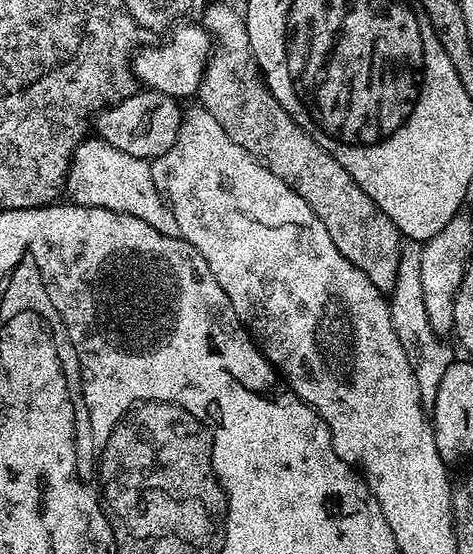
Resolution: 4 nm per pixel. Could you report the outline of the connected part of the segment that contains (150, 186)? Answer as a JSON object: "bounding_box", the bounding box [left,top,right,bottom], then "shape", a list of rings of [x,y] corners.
{"bounding_box":[66,136,179,237],"shape":[[[88,136],[80,142],[71,159],[71,170],[67,174],[66,193],[71,193],[70,201],[76,206],[96,206],[145,220],[157,232],[165,236],[179,237],[177,216],[173,216],[170,206],[161,197],[157,184],[151,175],[151,162],[146,158],[129,156],[113,148],[98,136]]]}

